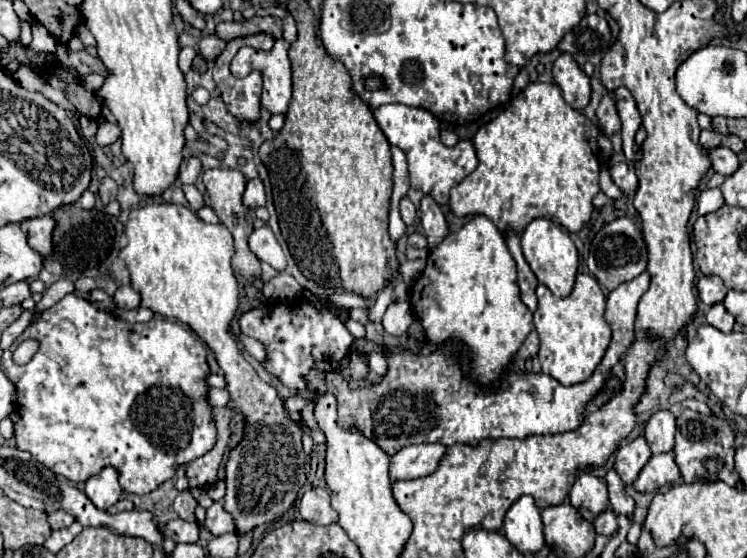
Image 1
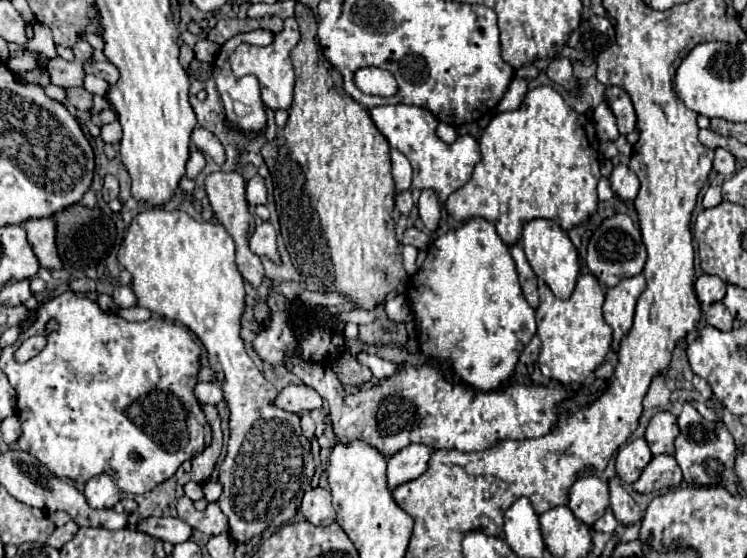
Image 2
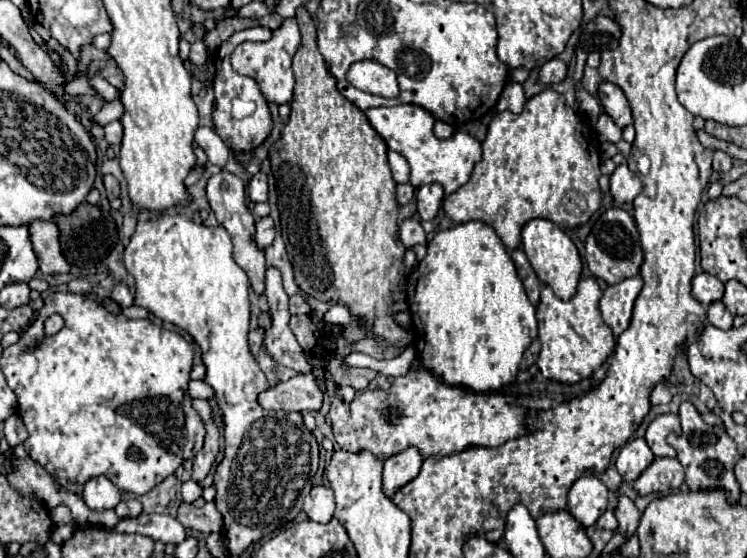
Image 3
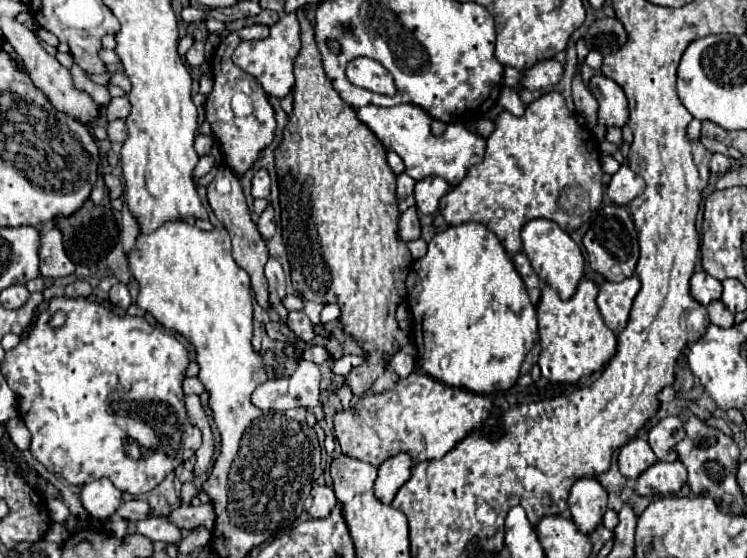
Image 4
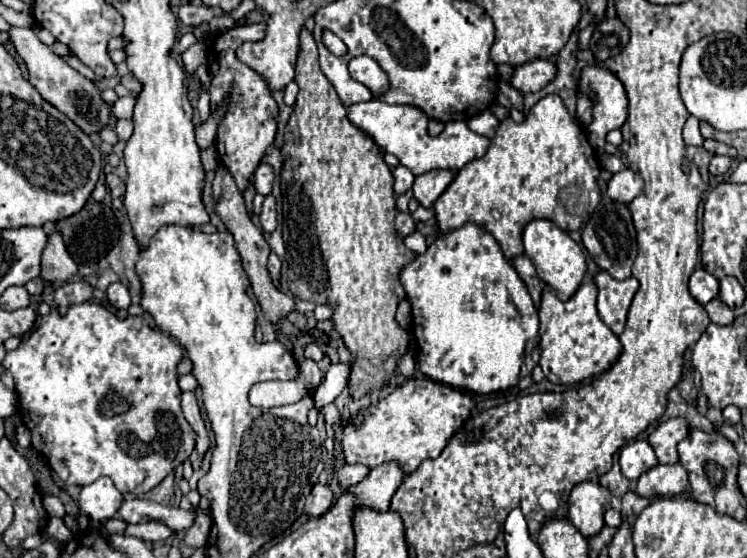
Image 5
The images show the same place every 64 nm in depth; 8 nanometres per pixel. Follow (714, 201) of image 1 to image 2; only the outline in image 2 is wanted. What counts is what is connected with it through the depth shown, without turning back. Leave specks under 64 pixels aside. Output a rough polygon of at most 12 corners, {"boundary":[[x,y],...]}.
{"boundary":[[710,186],[702,198],[704,208],[722,202],[720,186]]}

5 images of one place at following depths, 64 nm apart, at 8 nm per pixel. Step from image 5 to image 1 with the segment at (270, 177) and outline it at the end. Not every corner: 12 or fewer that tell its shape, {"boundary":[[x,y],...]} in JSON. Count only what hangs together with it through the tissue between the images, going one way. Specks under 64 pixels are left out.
{"boundary":[[260,178],[246,184],[244,206],[256,210],[266,204]]}

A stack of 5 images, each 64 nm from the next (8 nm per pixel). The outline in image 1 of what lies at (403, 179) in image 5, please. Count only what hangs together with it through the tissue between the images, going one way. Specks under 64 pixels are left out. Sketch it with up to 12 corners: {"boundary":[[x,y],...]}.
{"boundary":[[408,198],[400,200],[400,214],[406,226],[416,218],[416,208]]}

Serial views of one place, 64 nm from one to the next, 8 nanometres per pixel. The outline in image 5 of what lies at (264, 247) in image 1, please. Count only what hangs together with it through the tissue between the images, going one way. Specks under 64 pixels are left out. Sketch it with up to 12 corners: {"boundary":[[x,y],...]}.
{"boundary":[[266,196],[260,228],[272,234],[276,228],[276,202]]}

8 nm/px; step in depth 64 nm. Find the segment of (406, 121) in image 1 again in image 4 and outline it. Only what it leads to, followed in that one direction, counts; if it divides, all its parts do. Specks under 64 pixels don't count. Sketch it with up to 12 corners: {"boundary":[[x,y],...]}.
{"boundary":[[364,106],[356,114],[416,182],[454,188],[486,148],[462,124],[430,132],[420,106]]}

